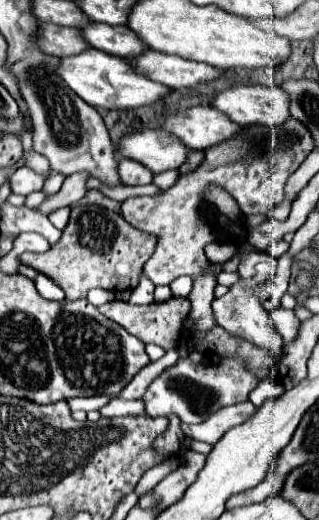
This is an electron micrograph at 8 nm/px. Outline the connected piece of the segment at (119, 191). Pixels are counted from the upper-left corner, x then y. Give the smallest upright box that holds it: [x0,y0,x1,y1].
[89,177,161,202]

